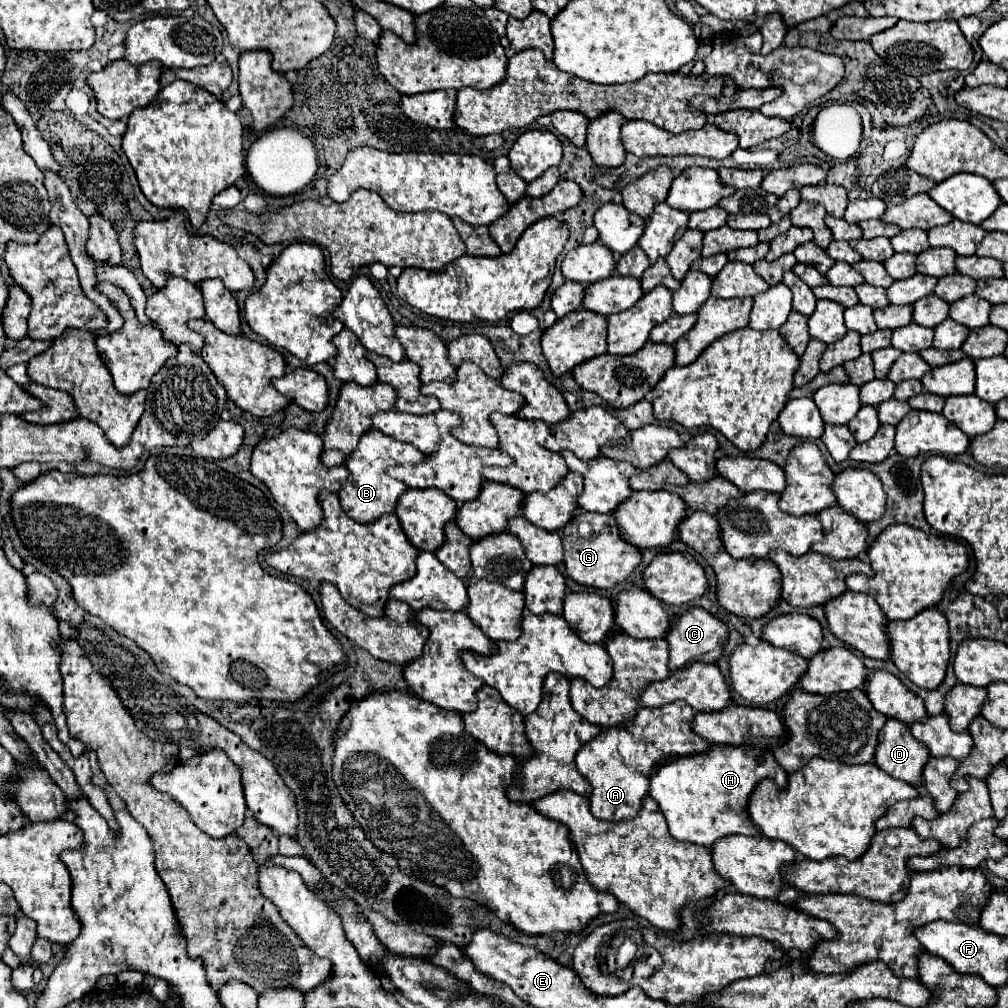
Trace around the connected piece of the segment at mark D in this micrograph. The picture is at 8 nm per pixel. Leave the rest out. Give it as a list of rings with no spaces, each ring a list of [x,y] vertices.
[[[894,719],[884,723],[878,737],[874,763],[894,779],[902,779],[918,787],[922,783],[922,767],[930,759],[928,749],[912,737],[910,727]]]

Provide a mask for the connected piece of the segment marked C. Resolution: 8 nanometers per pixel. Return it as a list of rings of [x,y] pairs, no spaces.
[[[702,607],[686,609],[682,615],[678,615],[674,619],[670,631],[666,633],[666,641],[668,641],[668,649],[670,649],[670,661],[668,661],[670,671],[676,671],[694,661],[716,663],[726,639],[728,639],[728,627],[722,621],[718,621],[714,615],[710,615]]]

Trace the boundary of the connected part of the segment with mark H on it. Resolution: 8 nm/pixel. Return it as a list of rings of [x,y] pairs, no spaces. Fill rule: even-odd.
[[[710,745],[704,755],[674,757],[658,765],[650,775],[648,795],[660,805],[674,839],[710,847],[726,835],[760,835],[758,827],[748,819],[746,803],[754,785],[764,777],[774,779],[780,787],[786,787],[788,781],[786,771],[778,767],[770,749]]]

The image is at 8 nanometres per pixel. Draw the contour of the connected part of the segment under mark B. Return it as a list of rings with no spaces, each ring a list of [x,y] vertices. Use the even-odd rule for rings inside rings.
[[[370,429],[362,435],[358,447],[346,457],[346,467],[350,471],[346,485],[338,491],[340,497],[340,505],[346,511],[348,517],[352,517],[354,521],[360,523],[368,523],[378,519],[384,513],[394,513],[396,509],[396,499],[400,493],[406,491],[406,485],[388,477],[386,475],[386,467],[388,465],[398,465],[398,463],[422,463],[424,453],[418,451],[414,445],[410,443],[402,443],[398,439],[390,439],[390,435],[384,435],[382,431]]]

